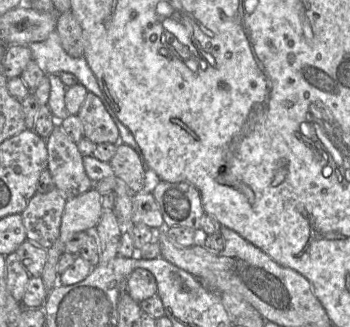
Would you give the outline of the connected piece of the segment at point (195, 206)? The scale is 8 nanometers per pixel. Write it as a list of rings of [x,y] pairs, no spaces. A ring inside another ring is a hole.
[[[159,180],[151,191],[167,227],[182,226],[201,230],[200,220],[205,213],[199,190],[188,182],[172,183]]]

